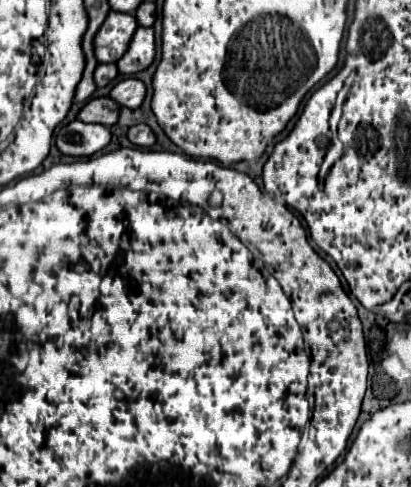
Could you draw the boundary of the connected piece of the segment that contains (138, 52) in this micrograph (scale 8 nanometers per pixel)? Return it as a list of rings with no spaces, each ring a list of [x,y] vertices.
[[[139,27],[127,47],[127,53],[117,61],[117,69],[121,75],[133,75],[147,69],[153,57],[155,57],[153,29]]]

